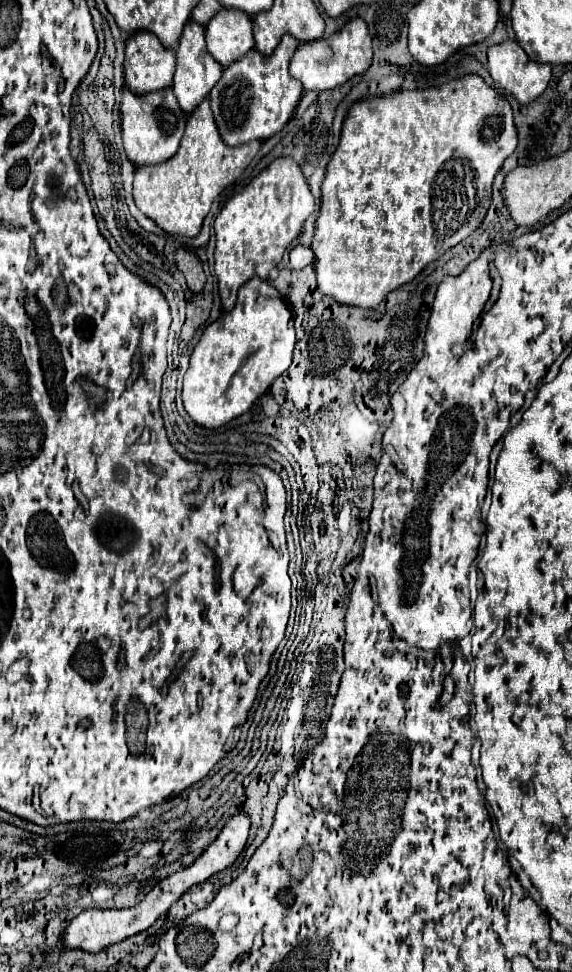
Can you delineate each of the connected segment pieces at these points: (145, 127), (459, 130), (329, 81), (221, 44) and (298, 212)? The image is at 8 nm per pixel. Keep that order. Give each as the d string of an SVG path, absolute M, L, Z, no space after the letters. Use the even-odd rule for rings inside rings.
M123 89L121 101L121 129L123 129L123 145L129 161L137 167L141 165L157 165L171 159L185 131L185 113L177 105L173 89L155 91L149 95L135 95L129 89Z
M465 75L461 79L453 79L441 87L431 89L415 89L415 91L397 91L393 95L383 97L367 97L357 101L345 121L341 131L341 141L337 151L333 153L325 179L321 183L321 213L317 217L315 235L311 243L311 251L315 253L315 271L317 271L317 289L323 295L331 295L337 303L343 305L357 305L363 309L377 307L387 293L395 291L397 287L409 283L417 273L421 273L431 261L439 259L447 249L459 245L463 239L467 239L483 221L493 195L493 179L497 171L501 169L503 161L515 151L517 147L517 129L513 123L513 111L511 105L507 105L507 99L497 93L493 87L489 87L479 75Z
M351 19L341 31L333 33L327 39L301 43L291 59L289 73L303 83L303 89L319 93L347 83L353 75L365 73L371 65L371 57L373 51L371 51L371 35L367 23L363 19Z
M221 9L205 27L207 51L221 67L229 67L253 47L251 17L239 9Z
M289 157L275 159L239 195L227 201L215 219L215 275L219 279L219 295L225 311L235 307L237 291L247 279L253 275L267 279L269 271L283 259L287 245L299 237L313 207L315 199L309 191L307 179L301 167Z

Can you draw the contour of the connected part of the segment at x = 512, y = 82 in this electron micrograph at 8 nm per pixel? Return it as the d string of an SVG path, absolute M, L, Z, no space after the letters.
M517 41L489 47L487 57L487 69L493 81L509 91L519 103L531 103L547 89L551 67L531 61Z

